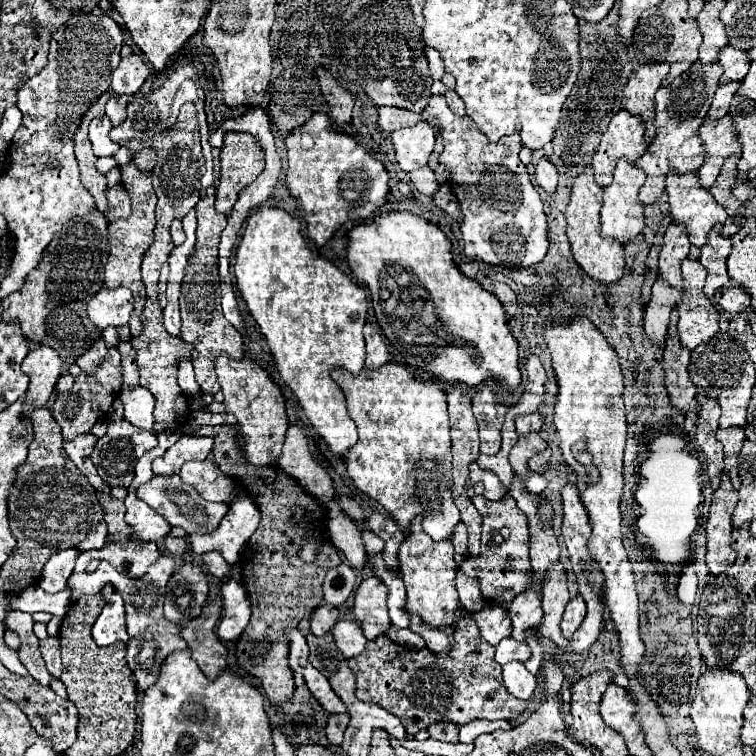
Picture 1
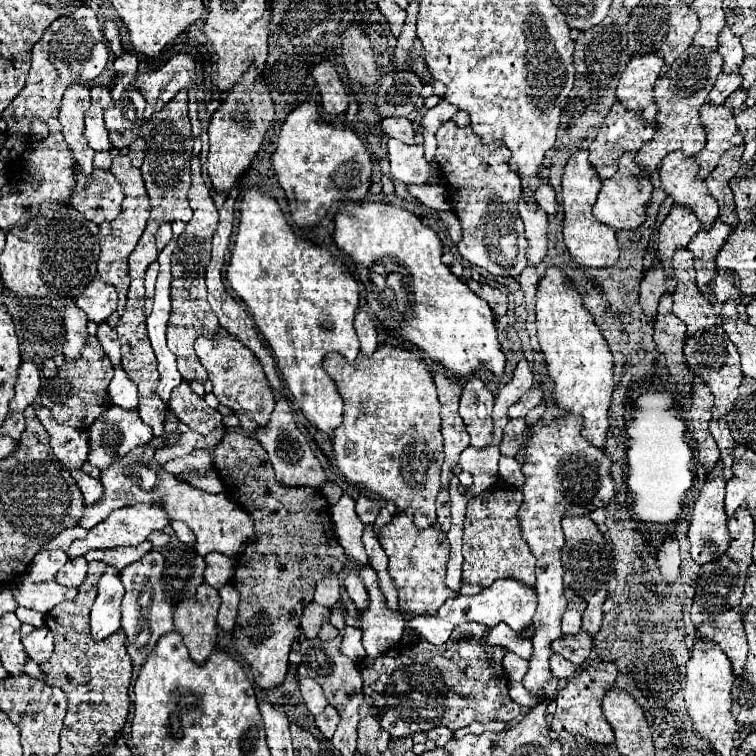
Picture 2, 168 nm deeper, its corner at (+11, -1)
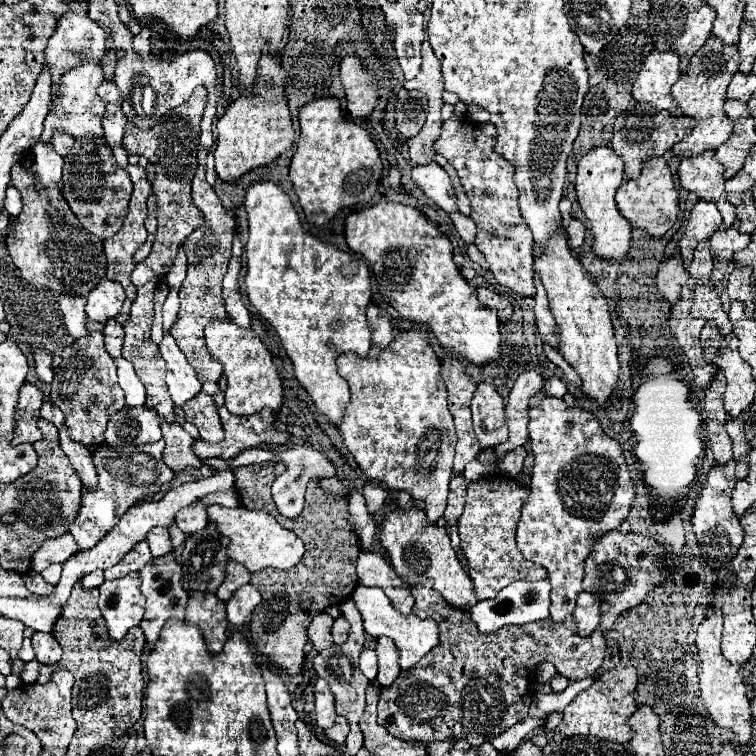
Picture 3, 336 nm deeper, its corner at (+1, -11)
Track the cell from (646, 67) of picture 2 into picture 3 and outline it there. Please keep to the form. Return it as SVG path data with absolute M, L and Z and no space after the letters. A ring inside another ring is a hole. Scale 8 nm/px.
M650 52L636 76L632 98L636 102L648 102L658 110L676 108L670 88L680 78L678 62L676 52Z

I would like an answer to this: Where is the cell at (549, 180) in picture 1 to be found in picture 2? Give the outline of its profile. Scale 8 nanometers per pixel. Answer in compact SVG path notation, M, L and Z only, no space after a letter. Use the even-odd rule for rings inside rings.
M542 184L540 192L536 192L536 200L538 200L540 208L544 212L548 212L550 216L558 214L558 200L556 200L556 194L554 194L554 190L552 190L550 184Z

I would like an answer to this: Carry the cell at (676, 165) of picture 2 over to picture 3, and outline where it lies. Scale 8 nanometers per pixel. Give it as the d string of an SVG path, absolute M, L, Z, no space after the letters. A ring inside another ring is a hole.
M706 152L696 158L682 158L678 168L678 180L684 190L698 194L698 198L702 200L714 202L728 228L736 220L736 214L734 214L734 206L726 200L724 194L726 180L722 172L724 168L720 162L714 160L714 152Z

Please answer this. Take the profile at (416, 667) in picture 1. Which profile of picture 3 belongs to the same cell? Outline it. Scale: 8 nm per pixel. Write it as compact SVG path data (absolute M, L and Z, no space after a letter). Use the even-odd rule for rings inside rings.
M422 582L412 586L412 596L416 600L414 604L416 616L434 618L438 622L440 646L432 648L432 652L426 654L422 660L418 660L418 664L414 664L414 668L410 668L408 672L400 672L392 688L380 690L378 724L382 724L396 738L420 740L424 744L462 738L470 746L490 742L494 736L500 736L506 728L522 722L522 718L528 716L528 706L532 698L530 682L538 662L544 660L552 662L556 670L570 680L594 676L602 664L606 650L604 634L600 632L600 628L596 628L588 638L580 638L576 634L576 622L572 616L562 624L554 624L552 620L542 620L528 626L506 626L492 634L480 634L476 624L470 620L470 614L466 610L448 606L442 594L432 590L432 582Z

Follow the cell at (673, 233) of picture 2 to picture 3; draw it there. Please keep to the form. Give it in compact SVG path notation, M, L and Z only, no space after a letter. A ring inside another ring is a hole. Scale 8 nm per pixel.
M698 200L696 206L692 208L692 212L690 212L688 226L686 226L686 230L682 234L682 240L680 240L682 260L692 258L692 252L696 250L698 242L708 240L718 230L720 222L722 222L722 216L720 216L718 208L712 202Z

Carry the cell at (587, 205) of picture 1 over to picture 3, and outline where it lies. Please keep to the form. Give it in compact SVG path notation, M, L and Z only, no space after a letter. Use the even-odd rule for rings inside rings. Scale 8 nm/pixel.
M600 146L596 150L590 150L578 162L576 198L580 202L582 212L586 214L590 222L590 232L594 238L594 246L592 246L594 256L608 262L620 262L630 248L632 226L620 216L616 208L616 200L614 200L614 194L622 184L622 172L624 172L624 162L620 160L620 156L612 152L610 146Z

